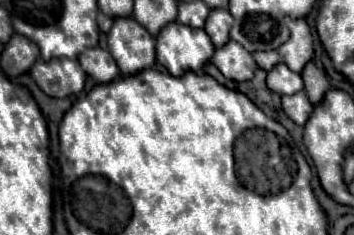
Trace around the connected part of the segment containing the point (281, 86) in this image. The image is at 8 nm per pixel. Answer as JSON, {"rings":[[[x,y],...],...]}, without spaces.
{"rings":[[[276,64],[270,72],[268,72],[268,76],[266,76],[266,84],[268,84],[268,88],[272,90],[272,92],[276,92],[276,94],[296,94],[296,92],[300,92],[302,90],[302,78],[300,78],[300,74],[296,74],[296,72],[292,72],[286,64]]]}

